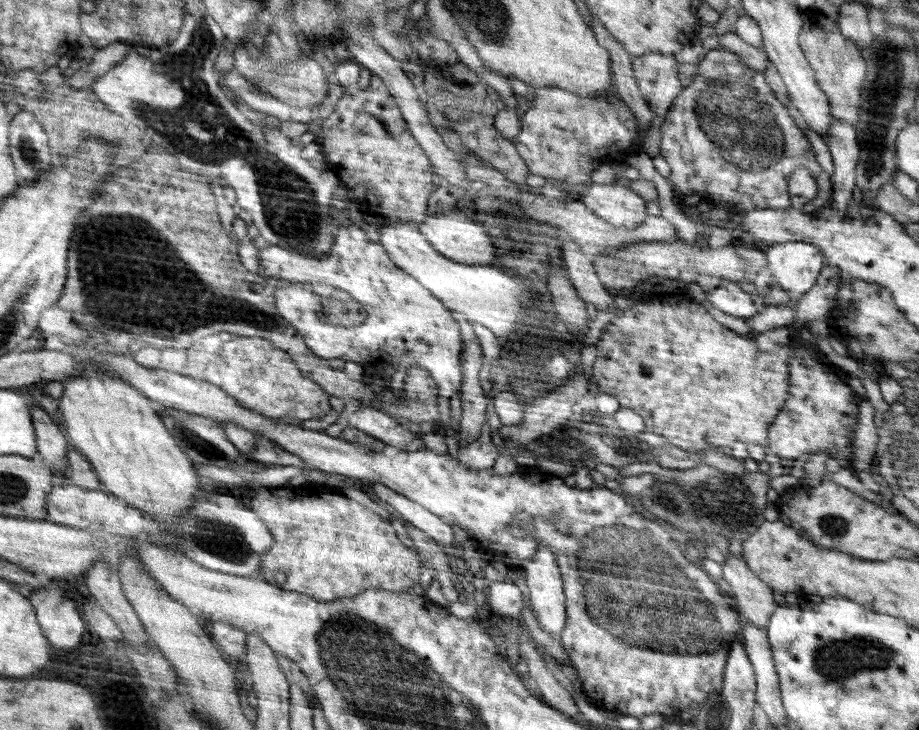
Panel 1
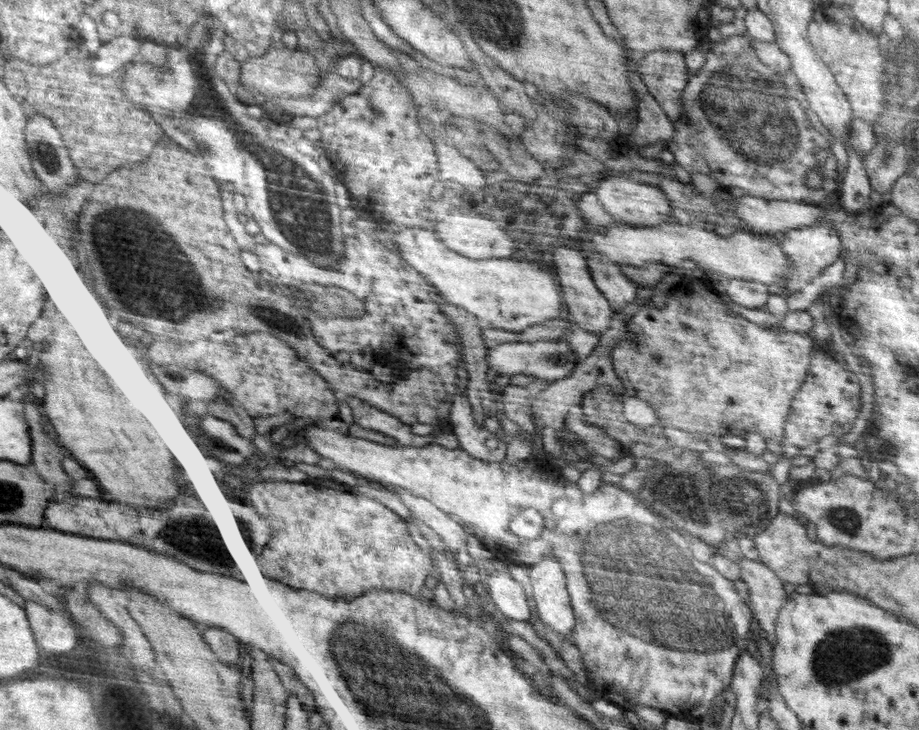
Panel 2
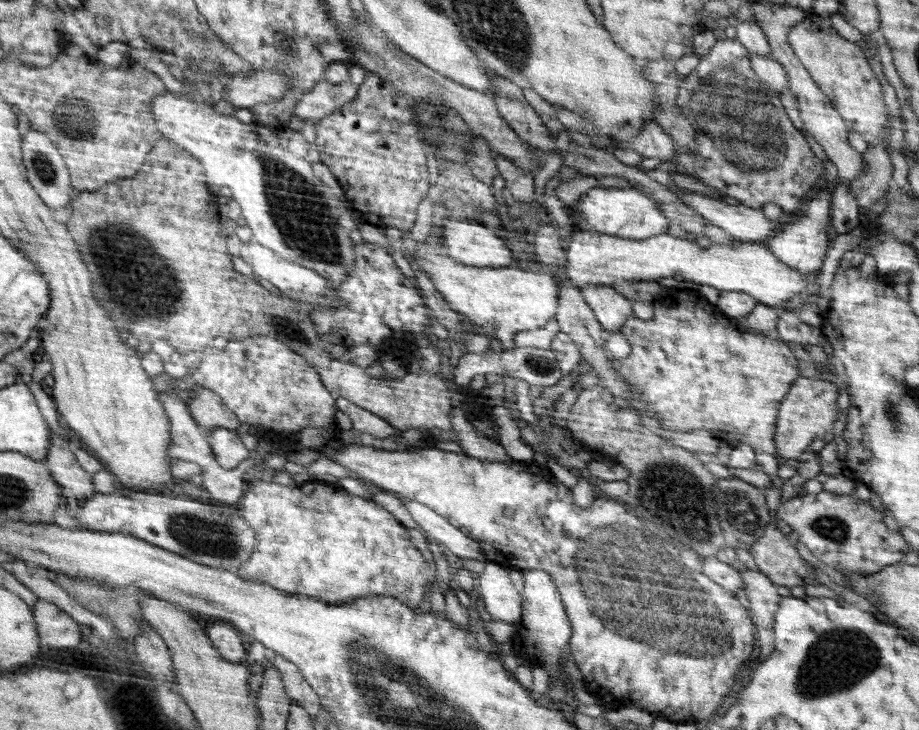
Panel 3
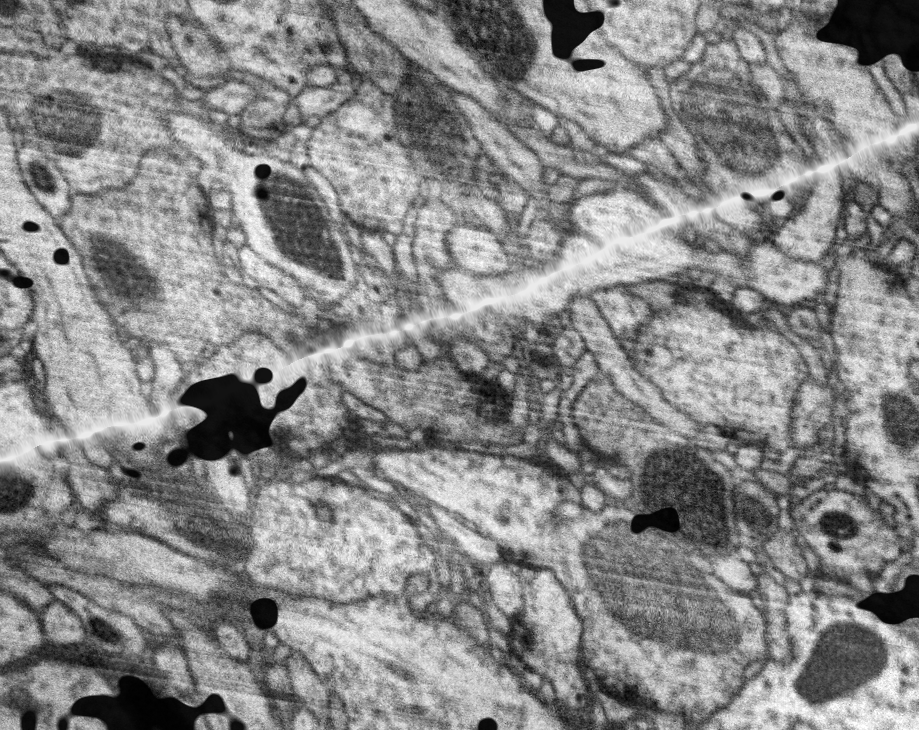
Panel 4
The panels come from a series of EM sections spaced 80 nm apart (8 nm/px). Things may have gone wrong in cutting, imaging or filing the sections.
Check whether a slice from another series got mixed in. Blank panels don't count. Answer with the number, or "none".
none

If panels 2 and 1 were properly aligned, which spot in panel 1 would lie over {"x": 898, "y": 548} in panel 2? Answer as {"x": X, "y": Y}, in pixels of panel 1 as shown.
{"x": 888, "y": 555}

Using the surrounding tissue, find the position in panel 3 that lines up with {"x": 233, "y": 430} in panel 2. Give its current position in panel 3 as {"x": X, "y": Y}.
{"x": 226, "y": 435}

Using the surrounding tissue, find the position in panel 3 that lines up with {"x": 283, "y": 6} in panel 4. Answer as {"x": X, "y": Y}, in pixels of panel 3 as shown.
{"x": 291, "y": 3}

